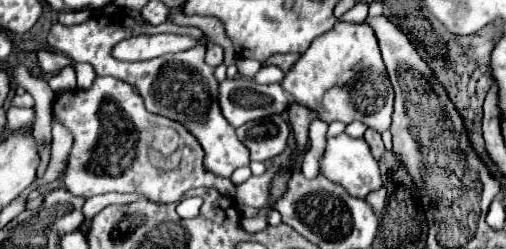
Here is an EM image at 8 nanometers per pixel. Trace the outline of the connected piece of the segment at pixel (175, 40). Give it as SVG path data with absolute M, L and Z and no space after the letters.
M139 35L113 47L113 57L121 61L145 61L167 53L179 53L195 47L197 39L181 35Z

